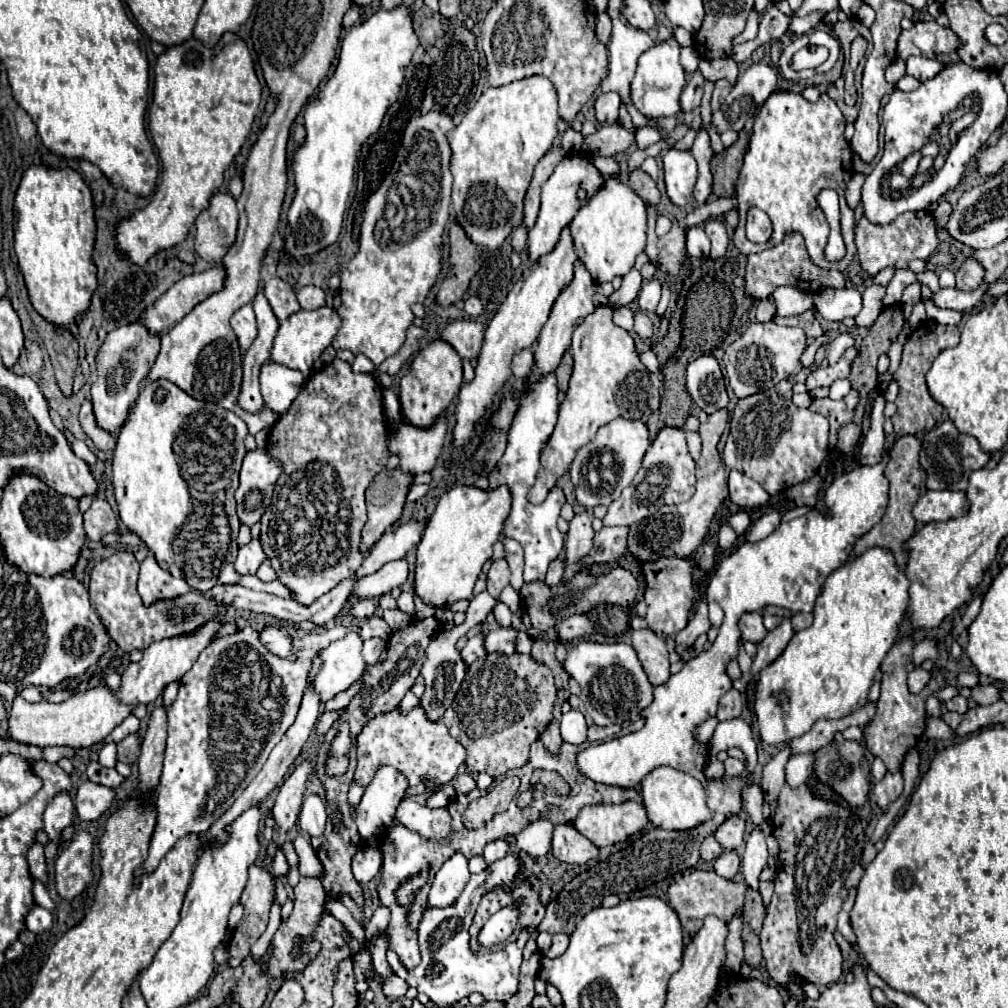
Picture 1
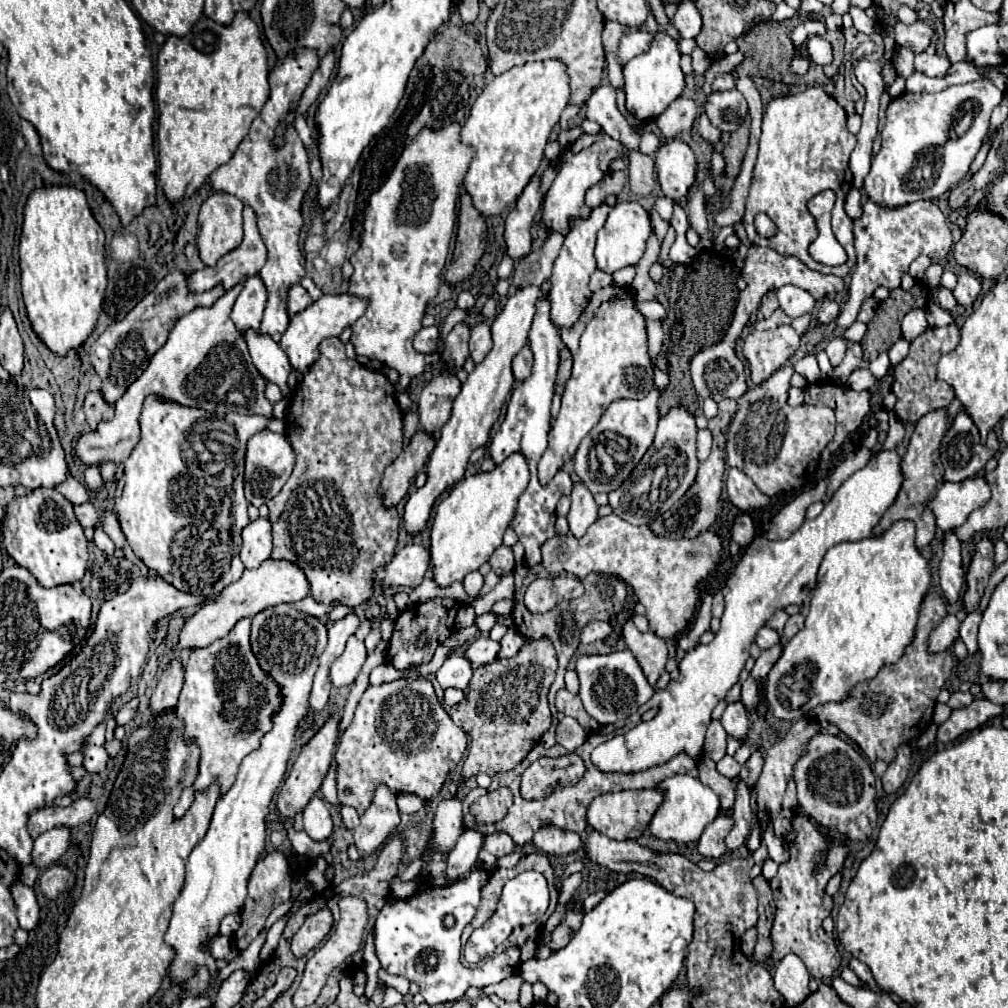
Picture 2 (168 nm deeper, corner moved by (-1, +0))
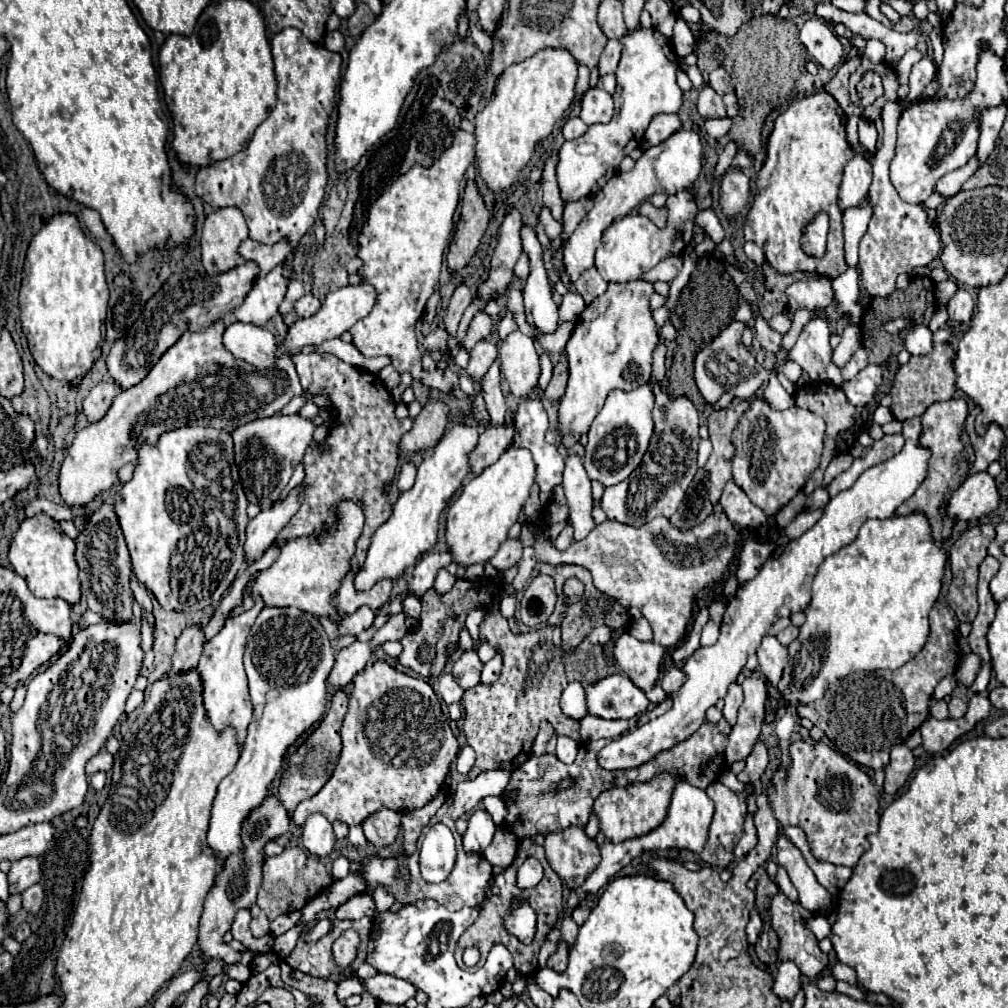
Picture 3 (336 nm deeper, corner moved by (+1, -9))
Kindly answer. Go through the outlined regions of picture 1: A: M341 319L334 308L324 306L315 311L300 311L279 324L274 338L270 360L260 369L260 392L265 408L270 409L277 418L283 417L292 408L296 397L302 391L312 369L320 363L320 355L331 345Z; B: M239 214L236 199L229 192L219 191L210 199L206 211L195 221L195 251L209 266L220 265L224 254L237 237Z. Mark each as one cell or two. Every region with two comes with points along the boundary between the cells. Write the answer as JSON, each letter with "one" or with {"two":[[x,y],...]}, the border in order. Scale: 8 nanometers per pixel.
{"A":{"two":[[269,361],[271,360],[299,370],[307,377]]},"B":"one"}

